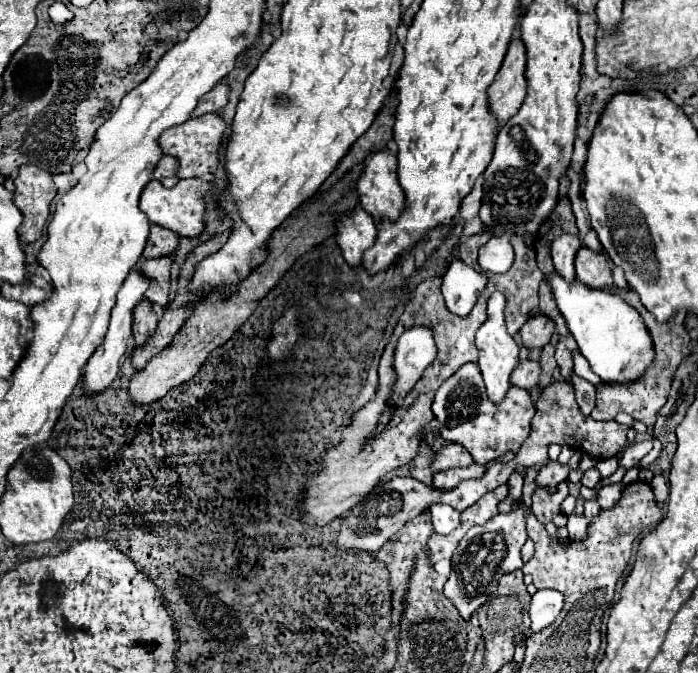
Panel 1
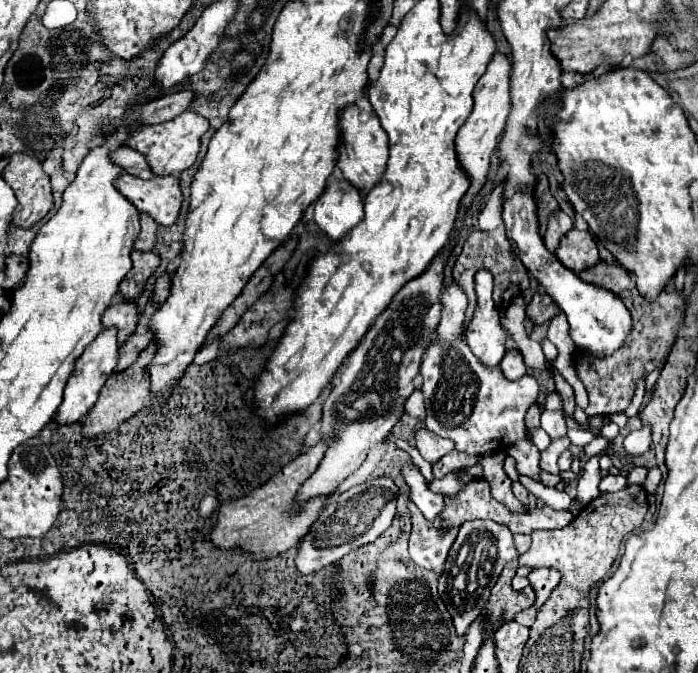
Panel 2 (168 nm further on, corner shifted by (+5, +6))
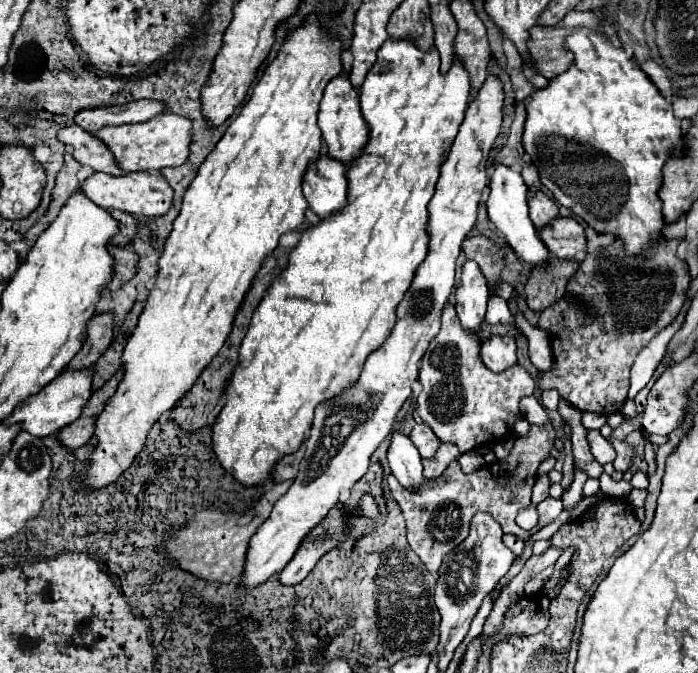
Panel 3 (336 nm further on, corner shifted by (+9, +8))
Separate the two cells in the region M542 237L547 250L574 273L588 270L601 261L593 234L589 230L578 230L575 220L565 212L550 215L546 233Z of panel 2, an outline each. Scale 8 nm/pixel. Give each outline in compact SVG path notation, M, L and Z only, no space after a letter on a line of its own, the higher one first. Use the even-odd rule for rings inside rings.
M553 212L548 220L546 233L542 236L547 250L555 254L556 250L558 250L560 240L573 227L575 227L575 220L570 219L565 212Z
M573 227L560 240L555 255L566 269L578 273L600 263L598 251L597 241L589 230L582 231Z

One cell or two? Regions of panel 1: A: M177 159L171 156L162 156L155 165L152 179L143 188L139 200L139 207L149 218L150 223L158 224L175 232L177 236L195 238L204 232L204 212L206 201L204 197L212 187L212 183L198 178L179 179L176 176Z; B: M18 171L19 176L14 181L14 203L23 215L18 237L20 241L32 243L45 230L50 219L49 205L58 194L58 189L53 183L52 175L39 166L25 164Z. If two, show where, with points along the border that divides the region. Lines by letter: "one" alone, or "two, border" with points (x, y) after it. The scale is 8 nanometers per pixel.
A: two, border (152, 179), (156, 179), (165, 187), (171, 187), (179, 181)
B: one

